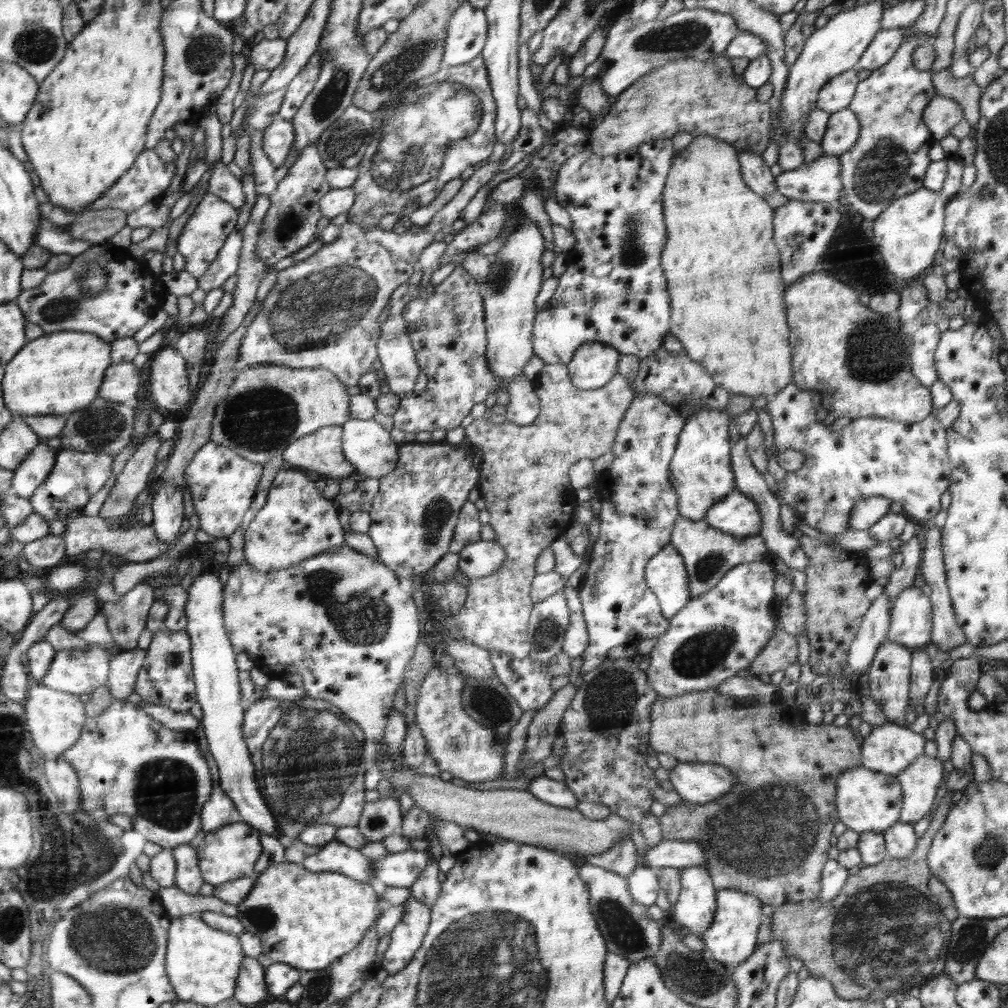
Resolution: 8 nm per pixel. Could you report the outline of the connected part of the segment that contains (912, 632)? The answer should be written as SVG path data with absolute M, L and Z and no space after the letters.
M912 585L903 590L891 610L887 637L898 644L919 649L931 642L933 612L929 596Z

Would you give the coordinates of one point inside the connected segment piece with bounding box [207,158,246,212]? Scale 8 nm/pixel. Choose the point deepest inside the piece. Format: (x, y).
(222, 183)

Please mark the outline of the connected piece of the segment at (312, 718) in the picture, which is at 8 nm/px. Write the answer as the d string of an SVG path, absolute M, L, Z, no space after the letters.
M305 697L302 701L261 698L247 710L243 733L254 762L256 782L277 822L276 838L280 842L289 845L306 826L314 823L357 826L367 803L363 780L368 769L368 738L347 714L321 698Z

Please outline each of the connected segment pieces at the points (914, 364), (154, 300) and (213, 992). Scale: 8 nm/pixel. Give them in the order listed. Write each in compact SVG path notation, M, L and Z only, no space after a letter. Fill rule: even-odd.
M936 323L917 324L911 329L910 368L922 386L929 389L939 379L935 365L935 350L942 333L936 327Z
M94 244L86 252L73 255L68 268L48 273L38 286L22 290L15 301L26 315L26 320L40 326L46 334L76 330L94 333L106 342L112 342L117 338L133 337L149 318L162 309L167 288L161 276L149 270L146 259L143 256L133 257L128 249L103 245ZM89 262L101 264L107 270L107 285L95 295L87 295L81 289L85 266Z
M197 914L172 918L165 967L172 988L179 994L178 1000L215 1006L234 998L244 960L238 936L216 930Z

